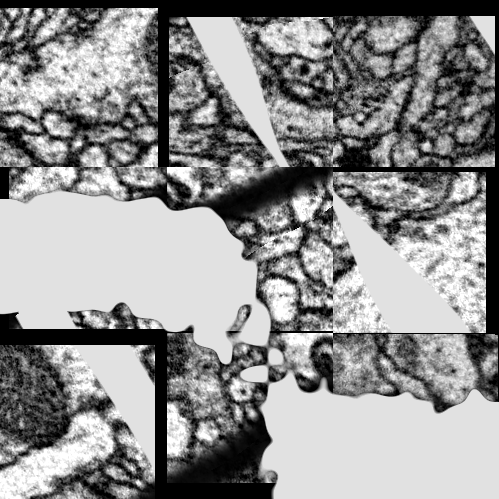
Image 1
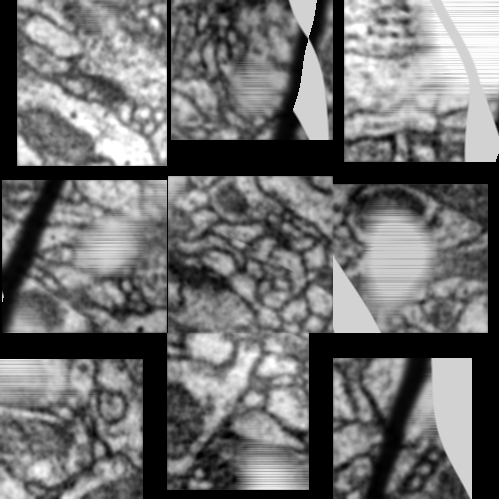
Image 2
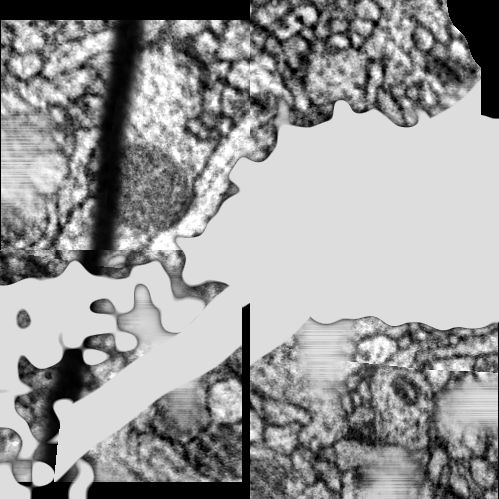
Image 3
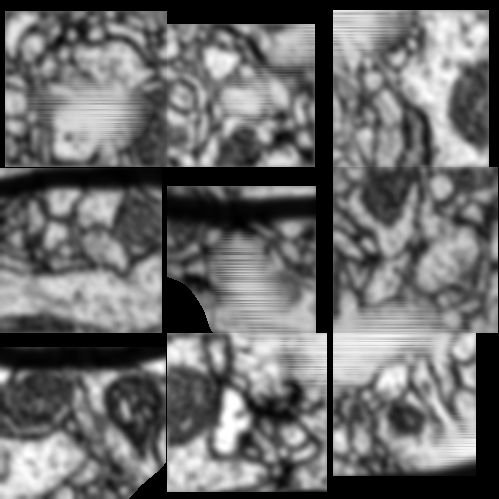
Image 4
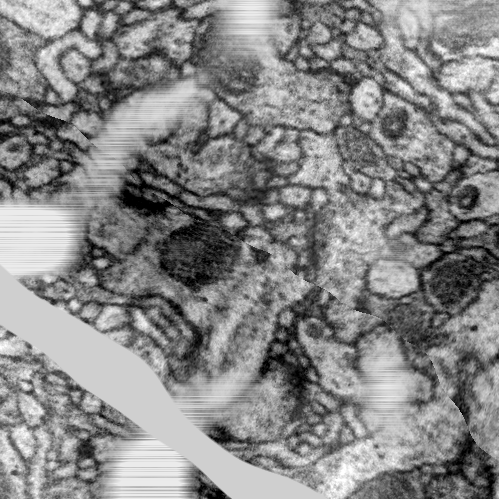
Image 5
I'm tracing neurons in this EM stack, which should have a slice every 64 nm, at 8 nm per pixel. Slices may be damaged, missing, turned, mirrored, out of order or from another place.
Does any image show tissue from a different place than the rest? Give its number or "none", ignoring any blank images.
2

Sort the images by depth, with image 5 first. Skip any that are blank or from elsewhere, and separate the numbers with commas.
5, 4, 3, 1

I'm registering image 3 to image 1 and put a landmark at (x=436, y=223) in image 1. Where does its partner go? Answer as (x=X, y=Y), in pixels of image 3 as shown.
(x=63, y=235)

